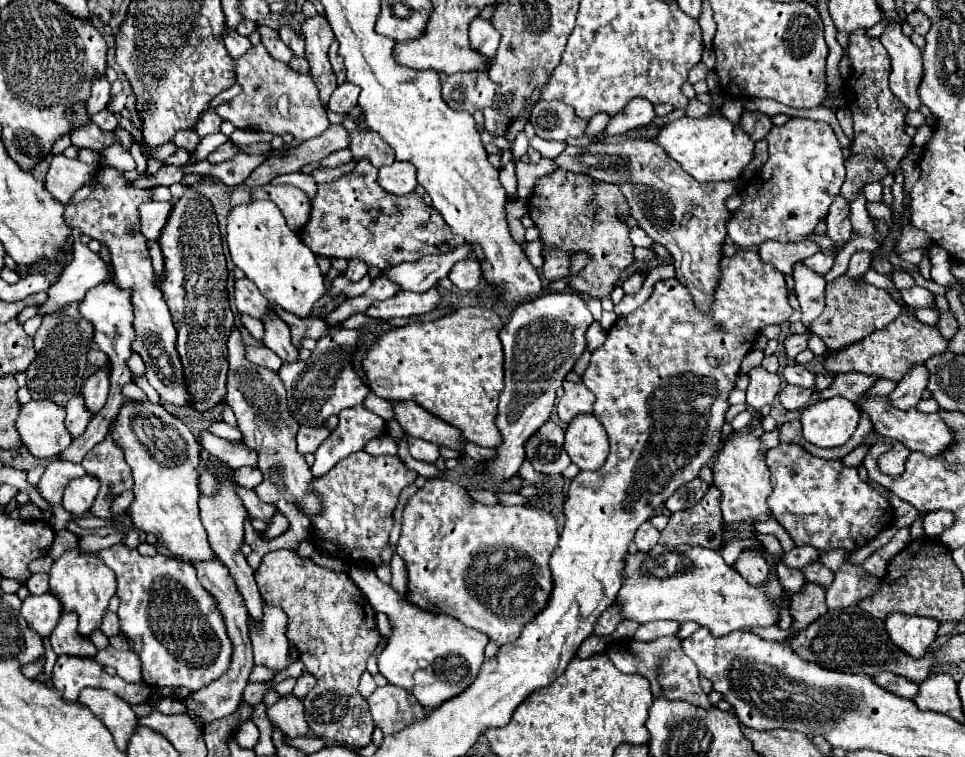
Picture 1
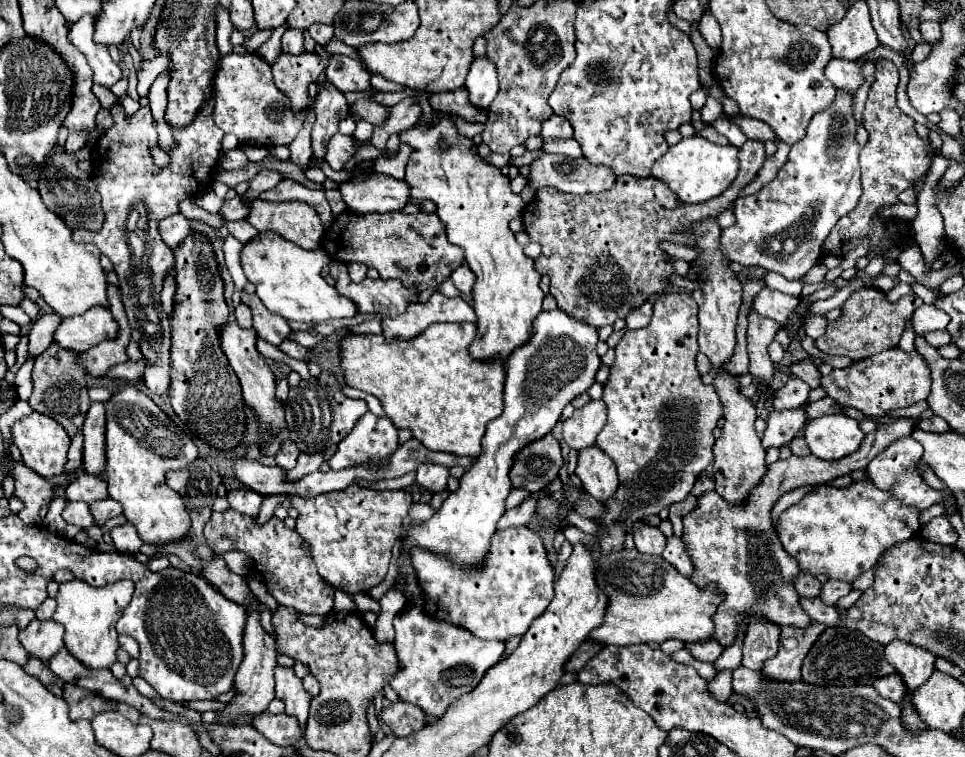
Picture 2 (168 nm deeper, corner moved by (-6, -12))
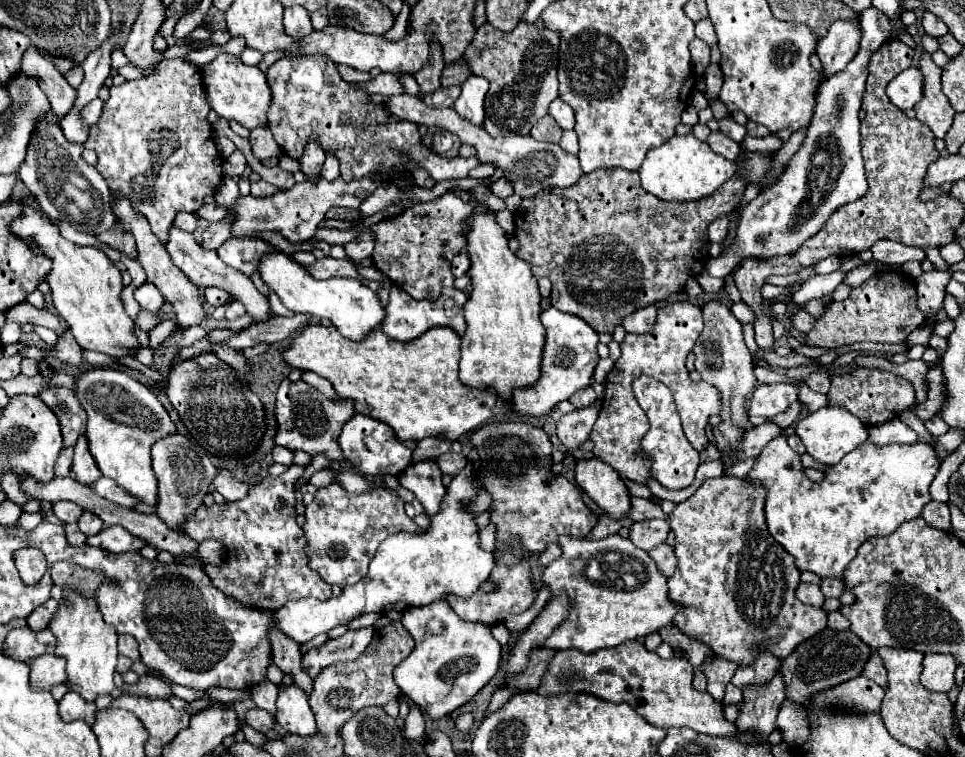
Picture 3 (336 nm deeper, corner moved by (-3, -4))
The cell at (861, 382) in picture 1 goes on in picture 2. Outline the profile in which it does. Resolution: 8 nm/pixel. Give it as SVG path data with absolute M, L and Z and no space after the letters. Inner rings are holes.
M824 397L820 401L810 401L804 405L804 411L808 415L808 421L816 419L816 417L822 417L822 415L828 415L828 413L840 413L842 409L836 407L836 403L832 403L832 399Z

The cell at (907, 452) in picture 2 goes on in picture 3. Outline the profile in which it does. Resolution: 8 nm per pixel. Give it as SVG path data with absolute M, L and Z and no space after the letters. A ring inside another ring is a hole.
M891 419L889 423L869 427L869 441L879 447L891 443L915 443L917 433L911 427L907 427L901 419Z

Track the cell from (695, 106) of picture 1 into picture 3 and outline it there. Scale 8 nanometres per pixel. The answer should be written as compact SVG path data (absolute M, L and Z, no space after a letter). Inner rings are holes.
M711 131L711 135L707 137L707 143L711 145L713 151L721 153L723 157L727 157L731 161L735 161L735 157L739 155L739 143L735 143L727 135L723 135L721 131Z

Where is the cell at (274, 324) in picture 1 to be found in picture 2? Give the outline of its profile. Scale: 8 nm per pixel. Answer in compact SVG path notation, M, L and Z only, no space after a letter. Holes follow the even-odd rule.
M244 289L240 291L240 301L246 303L252 309L252 327L258 331L258 337L272 345L280 345L286 335L292 331L280 315L272 315L264 303L258 299L256 293L246 293Z

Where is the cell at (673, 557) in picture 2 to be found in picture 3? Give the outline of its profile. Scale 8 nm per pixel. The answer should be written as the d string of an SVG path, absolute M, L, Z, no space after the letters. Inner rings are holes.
M661 543L657 545L657 549L651 549L649 555L655 559L657 567L665 573L665 575L673 575L673 571L677 569L677 557L673 555L673 547L667 545L667 543Z

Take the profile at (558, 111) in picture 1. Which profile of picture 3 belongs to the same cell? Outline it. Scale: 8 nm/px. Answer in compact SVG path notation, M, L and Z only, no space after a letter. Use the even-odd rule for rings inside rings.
M555 99L551 105L549 105L549 115L559 123L561 129L573 129L575 125L575 117L573 117L573 109L563 103L561 99Z

